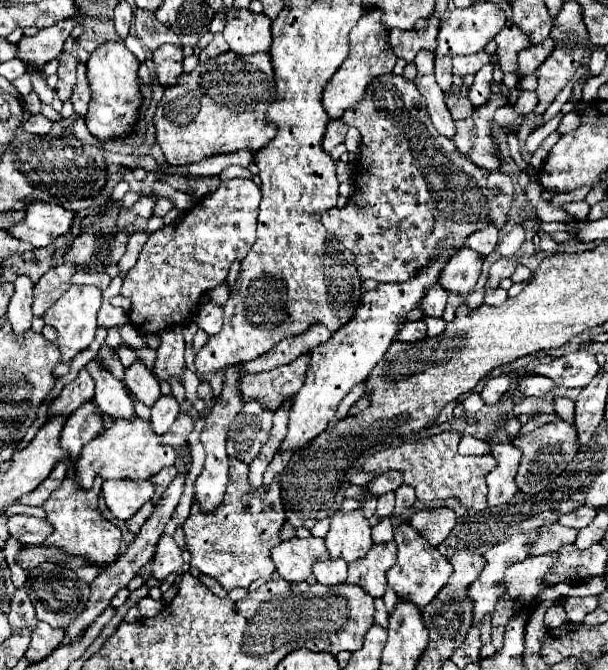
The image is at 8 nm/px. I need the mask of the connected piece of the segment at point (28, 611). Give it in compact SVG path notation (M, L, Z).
M19 589L11 601L9 621L11 621L11 627L15 633L21 629L29 629L29 633L33 633L37 627L35 609L33 609L33 605L31 605L31 601L23 589Z

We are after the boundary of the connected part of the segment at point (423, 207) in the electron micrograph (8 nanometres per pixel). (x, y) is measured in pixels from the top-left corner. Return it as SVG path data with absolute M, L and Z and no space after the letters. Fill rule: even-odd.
M395 73L377 77L359 103L359 109L347 111L343 121L357 127L361 133L359 169L363 169L369 177L355 177L355 191L347 199L347 205L333 207L321 217L321 221L355 255L357 269L363 279L375 279L379 283L407 281L427 267L443 249L459 251L465 247L471 233L485 229L489 223L497 229L509 223L515 193L511 177L501 171L477 167L463 157L459 149L455 149L451 139L439 137L427 117L423 95L405 77Z

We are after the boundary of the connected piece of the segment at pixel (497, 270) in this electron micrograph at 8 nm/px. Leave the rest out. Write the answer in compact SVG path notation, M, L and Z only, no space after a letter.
M499 259L491 265L489 269L489 277L487 277L487 287L485 291L491 291L495 287L499 287L499 281L505 279L505 277L511 277L515 273L515 269L519 267L519 261L513 261L513 259Z

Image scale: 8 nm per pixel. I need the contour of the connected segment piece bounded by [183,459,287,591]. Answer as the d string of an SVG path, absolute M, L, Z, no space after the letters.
M229 459L229 482L219 509L205 515L191 507L191 515L183 525L187 547L191 551L191 567L217 579L225 591L235 587L247 589L257 579L271 579L275 573L271 549L283 541L281 525L285 519L279 481L273 481L267 491L251 489L247 485L247 465L243 461Z

